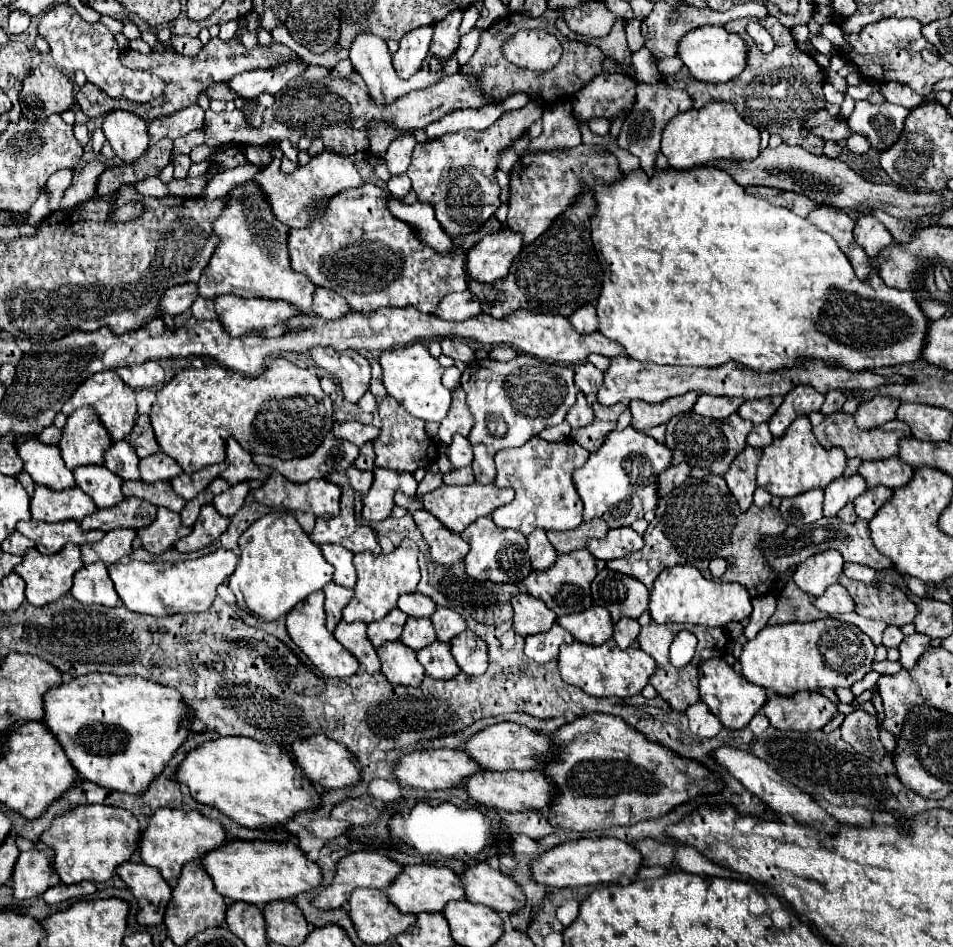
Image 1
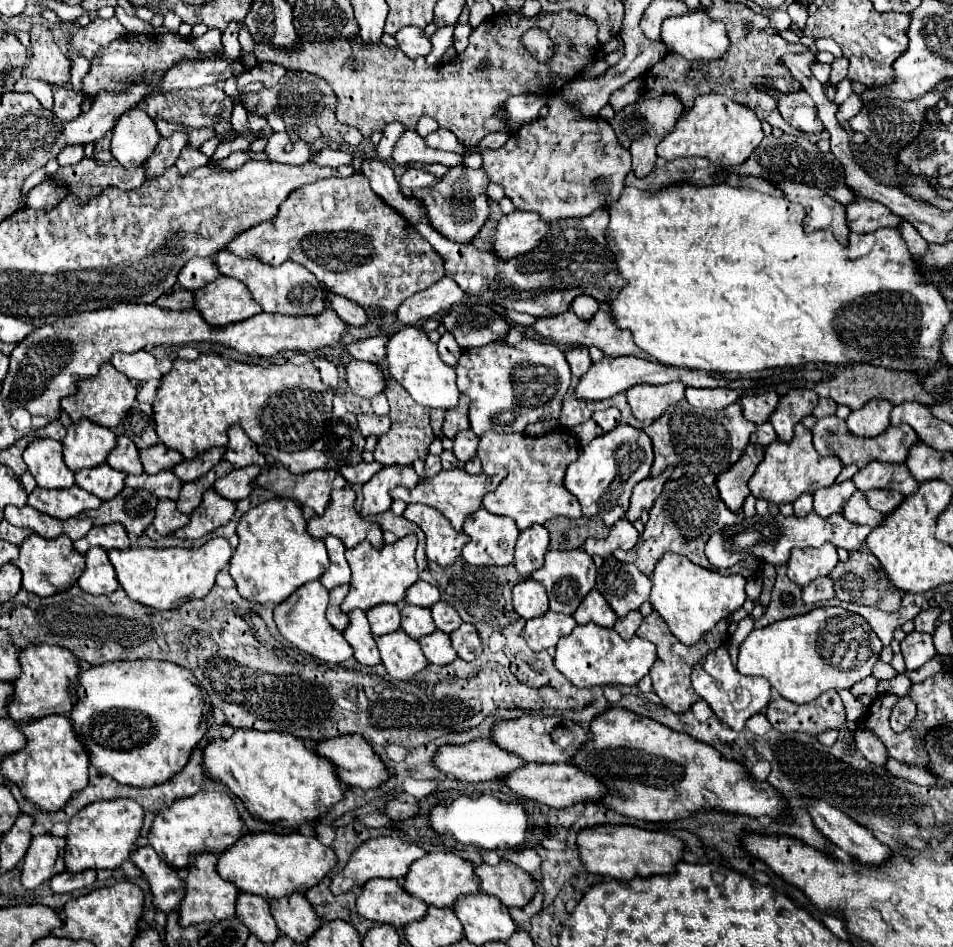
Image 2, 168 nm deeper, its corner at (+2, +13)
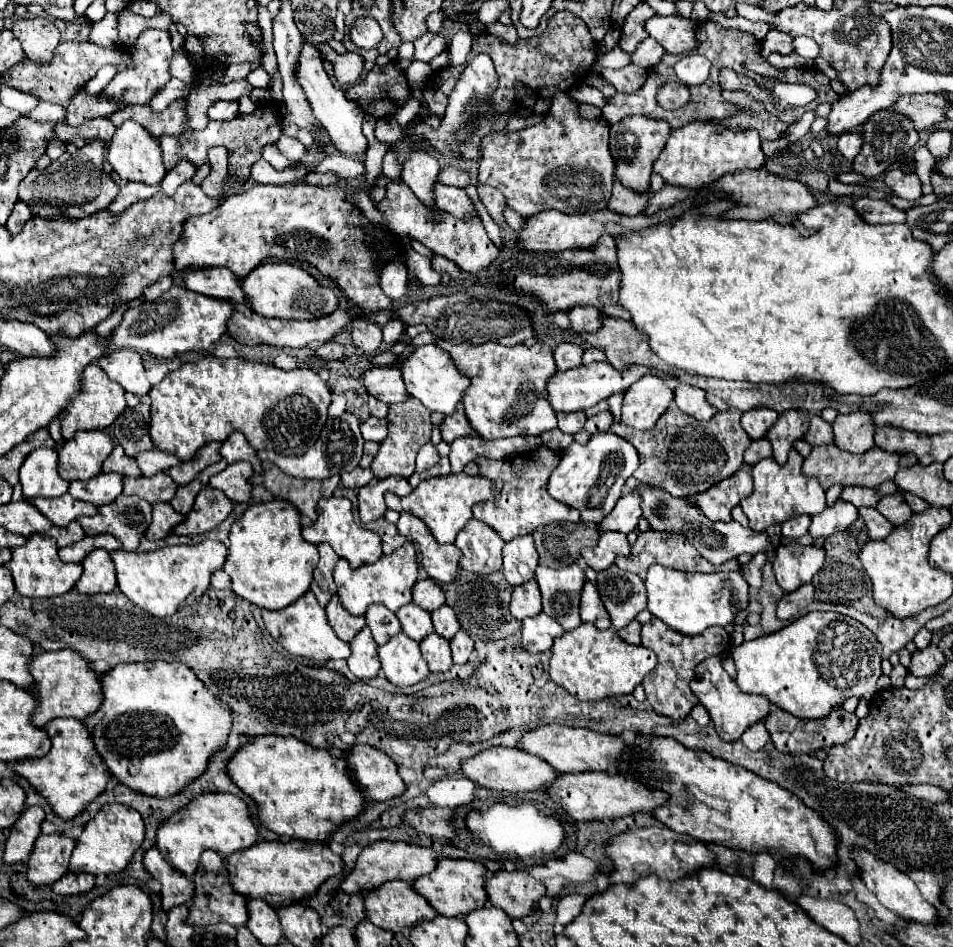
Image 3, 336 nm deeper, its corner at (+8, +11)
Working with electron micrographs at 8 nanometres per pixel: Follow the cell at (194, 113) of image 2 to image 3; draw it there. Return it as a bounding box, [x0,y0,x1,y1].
[111,100,187,140]

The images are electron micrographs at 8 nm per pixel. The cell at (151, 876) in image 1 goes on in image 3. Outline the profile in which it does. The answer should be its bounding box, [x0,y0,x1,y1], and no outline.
[143,848,195,910]

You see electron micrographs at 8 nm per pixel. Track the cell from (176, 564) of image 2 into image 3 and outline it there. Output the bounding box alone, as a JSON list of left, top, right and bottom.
[111,540,227,616]

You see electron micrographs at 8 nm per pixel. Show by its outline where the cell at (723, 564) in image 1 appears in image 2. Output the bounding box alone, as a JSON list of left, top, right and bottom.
[705,512,871,568]

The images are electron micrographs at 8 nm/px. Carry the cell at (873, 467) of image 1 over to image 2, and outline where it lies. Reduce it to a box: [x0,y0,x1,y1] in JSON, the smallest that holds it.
[853,464,919,496]

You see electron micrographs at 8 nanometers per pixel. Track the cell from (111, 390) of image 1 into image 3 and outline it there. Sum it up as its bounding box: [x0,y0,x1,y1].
[59,364,125,440]

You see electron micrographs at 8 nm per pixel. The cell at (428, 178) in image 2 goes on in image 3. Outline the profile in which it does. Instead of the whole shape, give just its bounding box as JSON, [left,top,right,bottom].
[435,184,479,218]

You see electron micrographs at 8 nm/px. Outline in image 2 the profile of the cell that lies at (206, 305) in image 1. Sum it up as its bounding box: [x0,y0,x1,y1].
[157,290,193,310]

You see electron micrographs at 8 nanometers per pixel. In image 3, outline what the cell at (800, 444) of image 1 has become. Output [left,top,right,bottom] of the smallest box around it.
[741,450,825,532]

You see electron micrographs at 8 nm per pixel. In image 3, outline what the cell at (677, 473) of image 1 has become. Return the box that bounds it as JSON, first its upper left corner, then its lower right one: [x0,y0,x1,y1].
[597,492,641,534]

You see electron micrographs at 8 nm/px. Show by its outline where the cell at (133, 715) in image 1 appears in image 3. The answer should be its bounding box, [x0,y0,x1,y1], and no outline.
[83,664,231,798]

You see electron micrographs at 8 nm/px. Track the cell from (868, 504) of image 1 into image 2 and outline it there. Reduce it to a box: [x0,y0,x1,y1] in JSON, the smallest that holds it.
[865,488,903,514]

